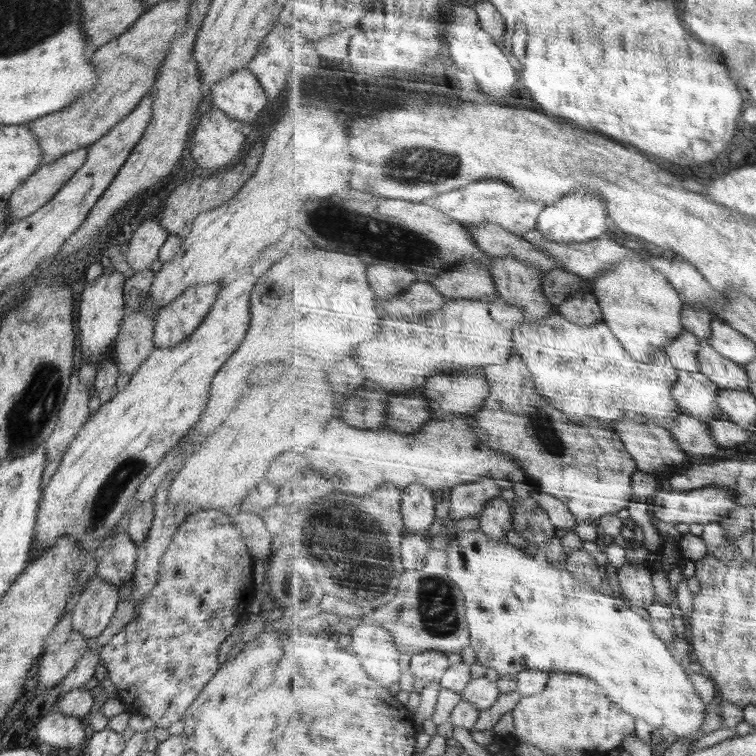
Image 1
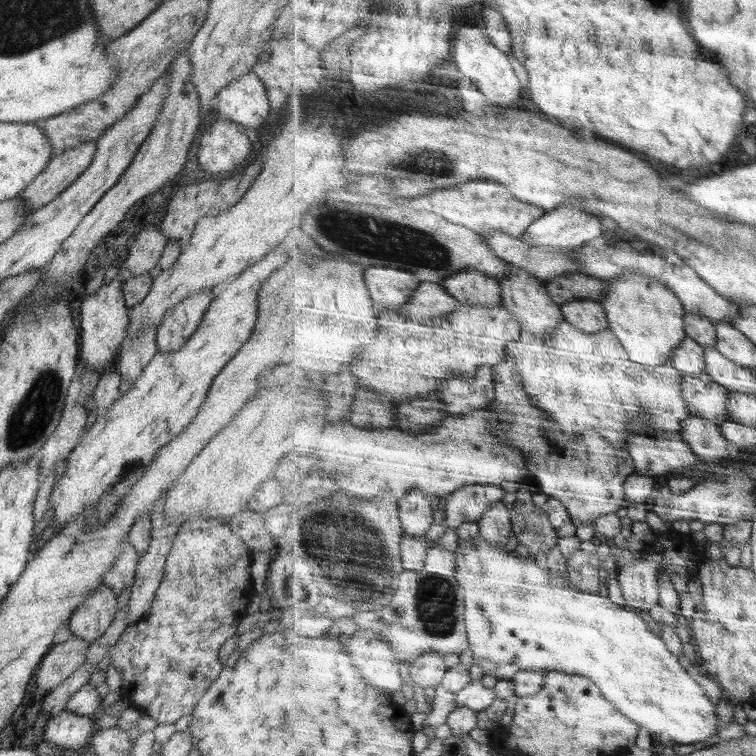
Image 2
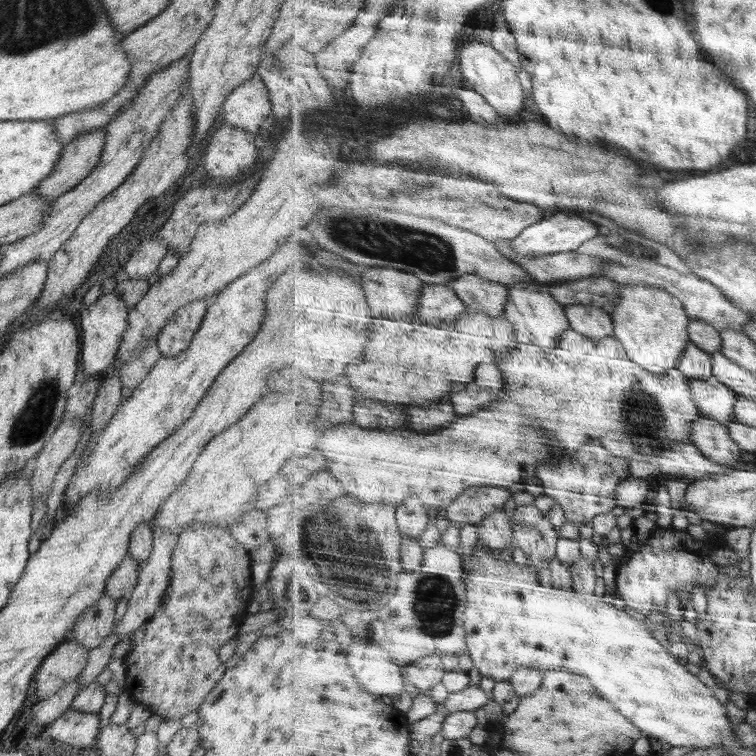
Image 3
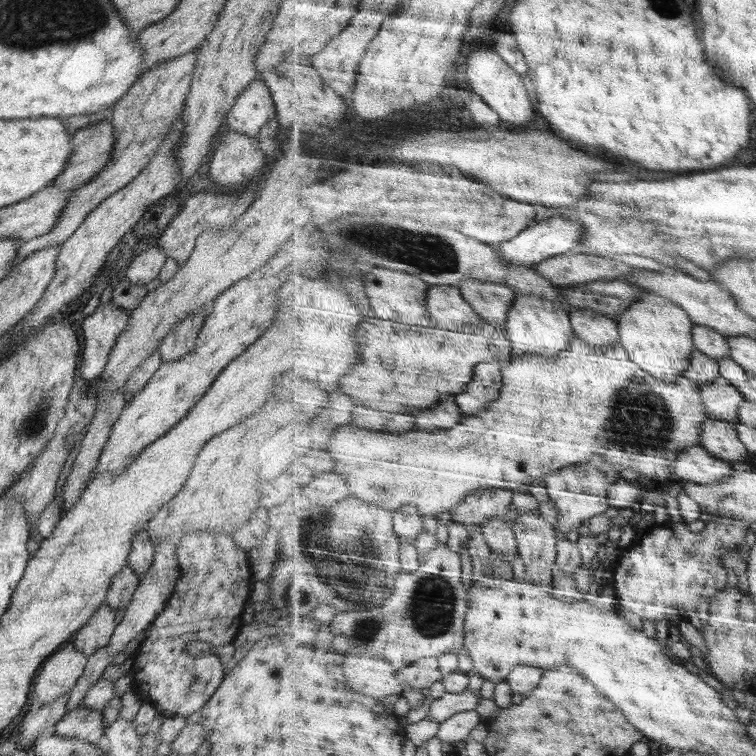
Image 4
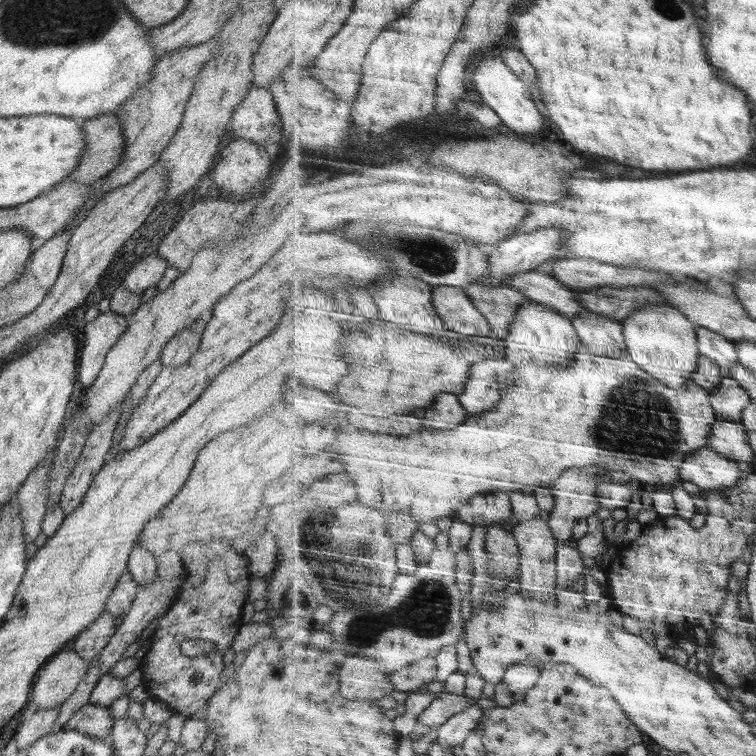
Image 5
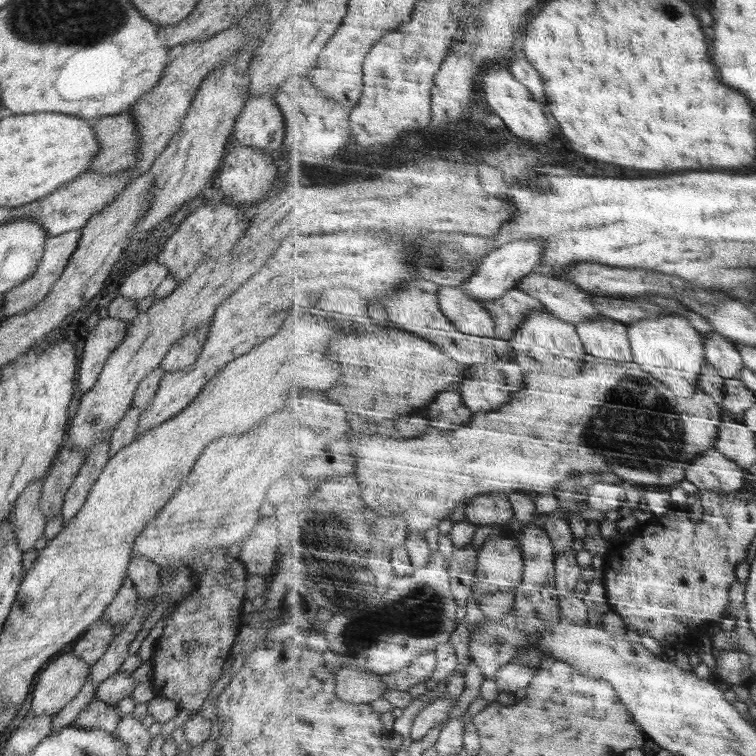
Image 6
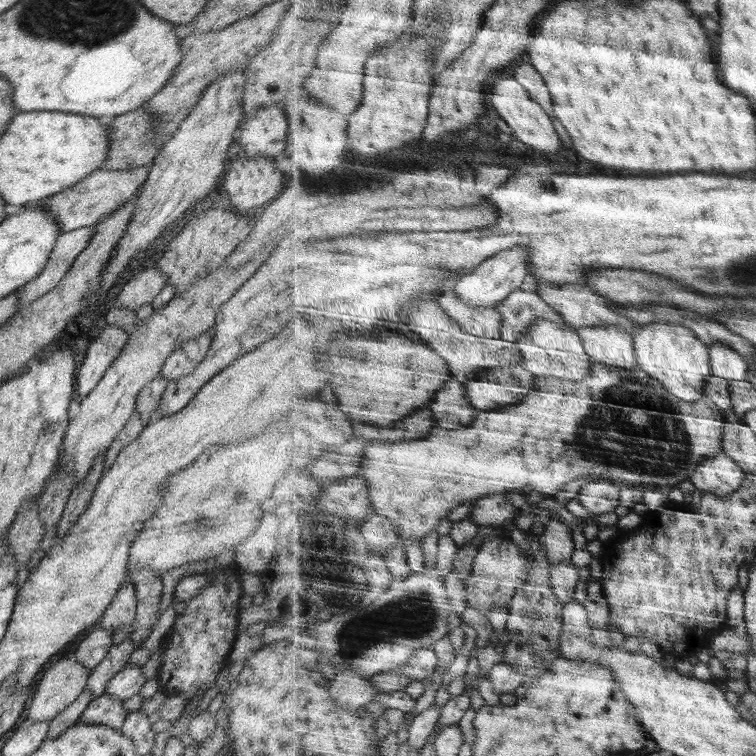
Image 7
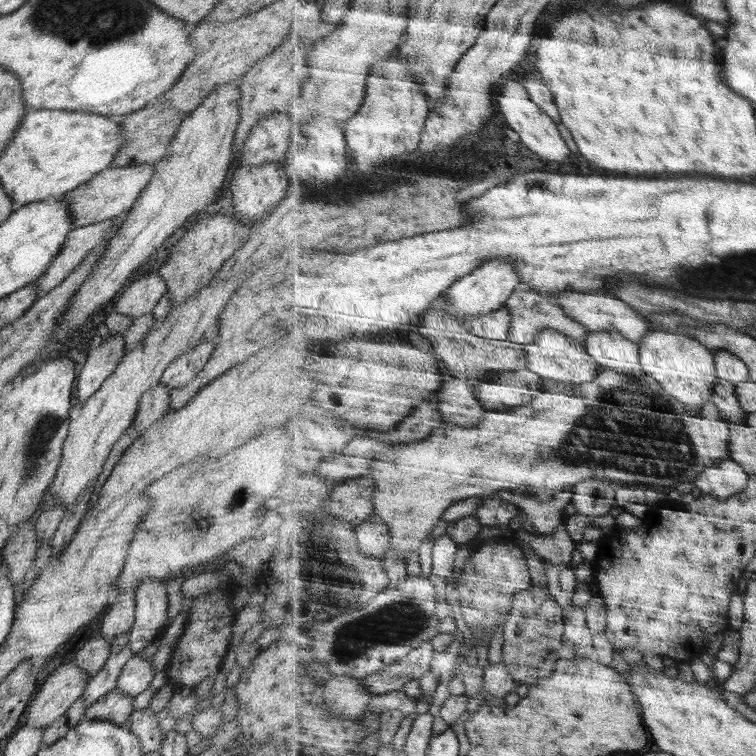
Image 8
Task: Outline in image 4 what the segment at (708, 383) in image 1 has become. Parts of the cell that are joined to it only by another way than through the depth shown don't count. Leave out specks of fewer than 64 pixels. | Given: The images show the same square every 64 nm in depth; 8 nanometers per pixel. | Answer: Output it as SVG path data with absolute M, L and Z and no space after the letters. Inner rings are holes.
M724 377L712 384L700 384L703 398L712 419L738 425L741 423L740 412L747 402L741 390Z

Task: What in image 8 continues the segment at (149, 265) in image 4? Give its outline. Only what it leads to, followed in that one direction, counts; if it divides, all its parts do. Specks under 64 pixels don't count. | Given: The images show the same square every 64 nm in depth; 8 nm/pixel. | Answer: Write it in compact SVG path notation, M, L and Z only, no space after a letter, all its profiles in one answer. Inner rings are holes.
M150 273L131 281L118 298L115 310L128 318L140 318L144 314L152 313L156 302L166 292L167 286L161 276L158 273Z

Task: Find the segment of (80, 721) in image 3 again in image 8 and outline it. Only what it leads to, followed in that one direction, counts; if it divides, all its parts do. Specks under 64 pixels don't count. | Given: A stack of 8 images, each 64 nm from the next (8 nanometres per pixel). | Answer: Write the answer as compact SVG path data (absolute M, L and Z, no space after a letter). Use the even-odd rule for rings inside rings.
M114 689L98 698L86 710L86 720L110 721L125 726L134 712L134 697Z

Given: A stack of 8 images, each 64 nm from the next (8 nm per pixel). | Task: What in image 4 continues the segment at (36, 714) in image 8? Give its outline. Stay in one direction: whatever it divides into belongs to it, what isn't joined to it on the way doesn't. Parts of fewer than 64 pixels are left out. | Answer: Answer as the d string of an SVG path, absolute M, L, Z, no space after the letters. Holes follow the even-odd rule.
M69 644L62 650L56 650L43 662L38 670L34 684L36 704L50 704L56 698L69 694L76 682L83 676L87 665L84 652Z

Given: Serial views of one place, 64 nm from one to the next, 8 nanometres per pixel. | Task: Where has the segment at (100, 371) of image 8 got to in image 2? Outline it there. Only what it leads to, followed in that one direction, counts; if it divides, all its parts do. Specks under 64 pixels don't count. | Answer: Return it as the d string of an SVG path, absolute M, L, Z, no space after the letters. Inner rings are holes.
M117 279L104 284L94 293L86 296L81 304L80 320L80 363L87 368L100 371L109 364L114 364L127 328L130 326L128 308L123 298L122 282Z

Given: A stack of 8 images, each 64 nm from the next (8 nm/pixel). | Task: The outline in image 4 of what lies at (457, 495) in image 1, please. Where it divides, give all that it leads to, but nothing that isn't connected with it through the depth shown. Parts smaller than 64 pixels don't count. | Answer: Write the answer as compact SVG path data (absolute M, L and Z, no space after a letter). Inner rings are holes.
M506 488L474 491L459 507L452 510L453 522L469 526L483 525L496 516L505 516L515 502L515 491Z

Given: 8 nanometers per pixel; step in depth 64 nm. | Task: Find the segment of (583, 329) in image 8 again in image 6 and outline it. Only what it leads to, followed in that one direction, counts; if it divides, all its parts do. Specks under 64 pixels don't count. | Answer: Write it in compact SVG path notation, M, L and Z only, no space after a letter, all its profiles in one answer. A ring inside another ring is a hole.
M520 287L514 288L498 300L488 300L482 305L494 315L498 325L498 338L512 340L530 314L550 312L542 300L526 293Z

